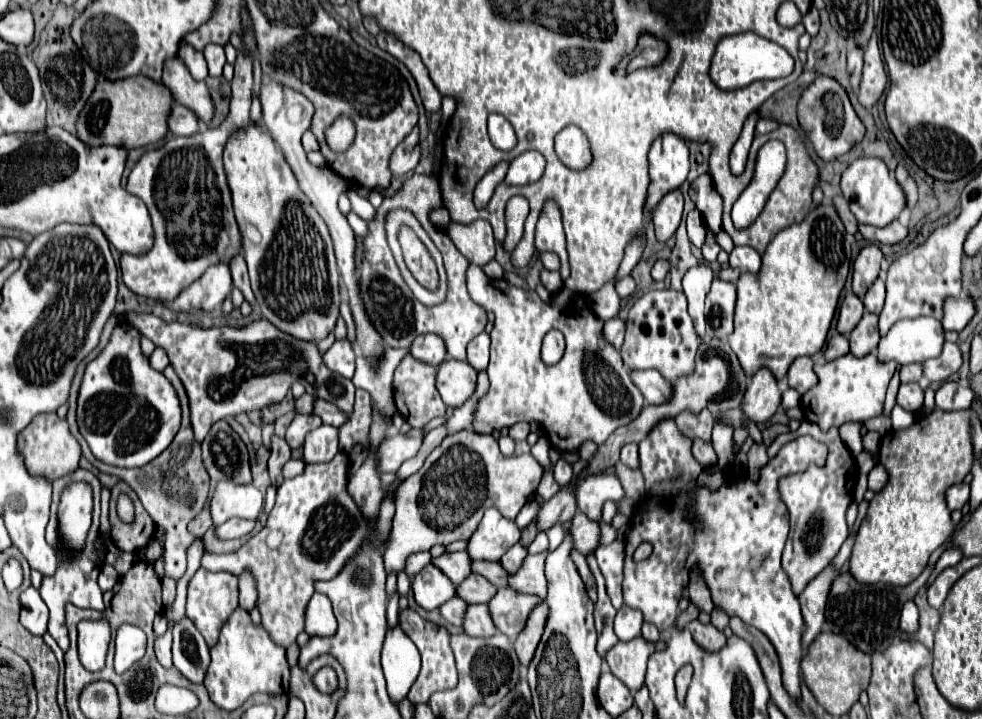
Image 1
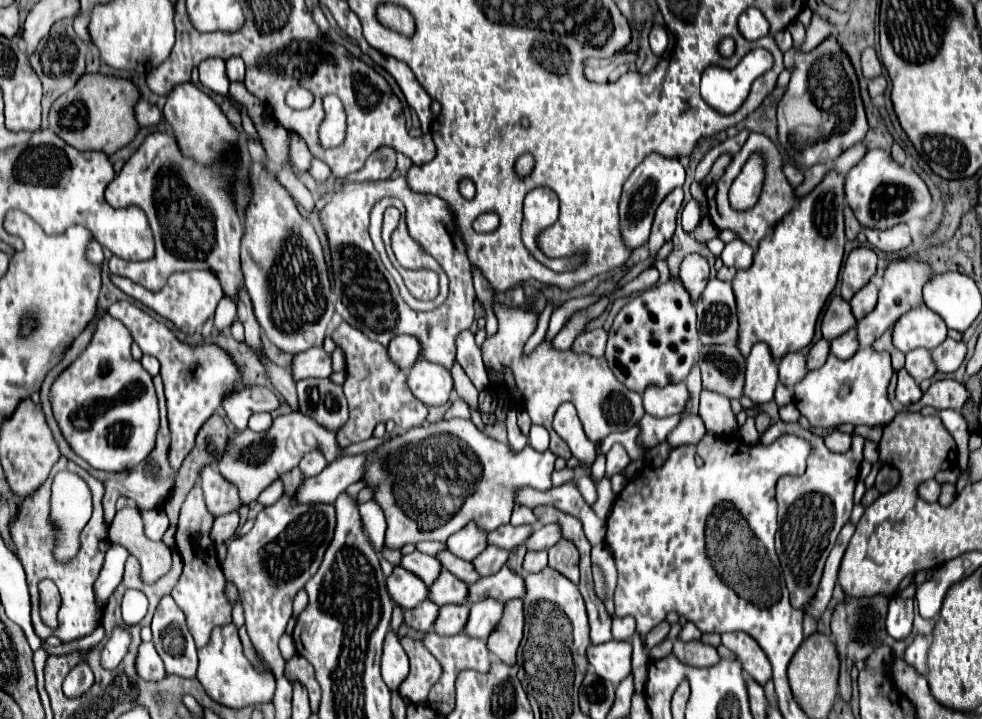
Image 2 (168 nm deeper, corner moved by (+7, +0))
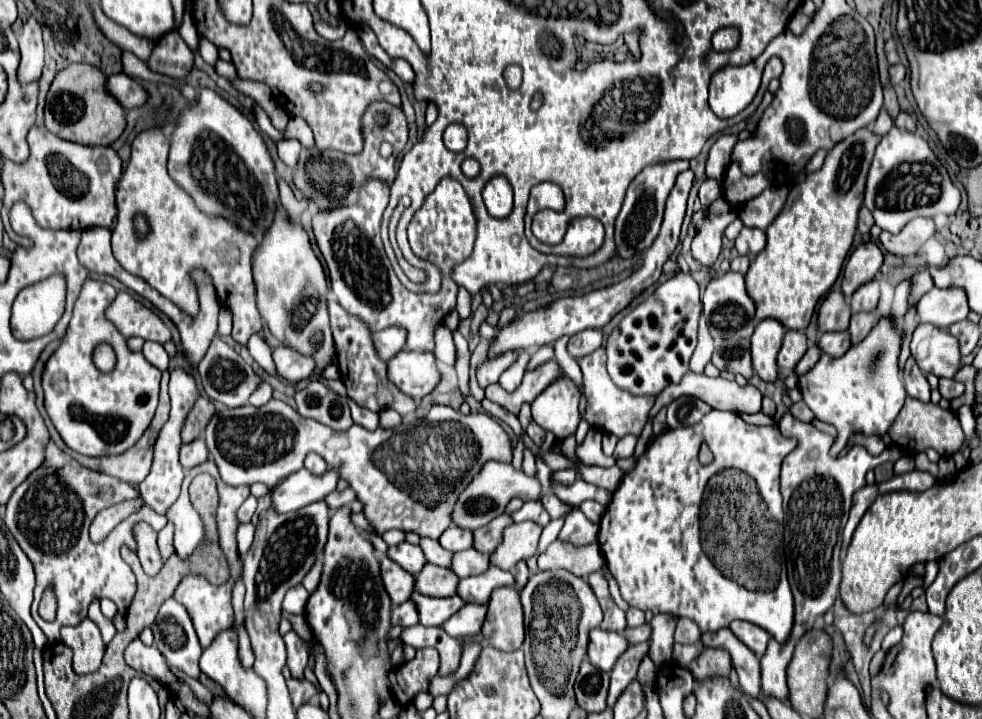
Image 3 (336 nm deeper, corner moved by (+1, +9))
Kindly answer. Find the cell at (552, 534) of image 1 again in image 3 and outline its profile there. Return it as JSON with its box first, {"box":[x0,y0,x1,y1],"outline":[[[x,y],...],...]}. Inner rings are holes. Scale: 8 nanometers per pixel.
{"box":[558,509,598,547],"outline":[[[574,509],[568,517],[566,523],[558,535],[560,541],[566,541],[574,547],[584,547],[590,545],[598,539],[598,525],[588,521],[580,509]]]}

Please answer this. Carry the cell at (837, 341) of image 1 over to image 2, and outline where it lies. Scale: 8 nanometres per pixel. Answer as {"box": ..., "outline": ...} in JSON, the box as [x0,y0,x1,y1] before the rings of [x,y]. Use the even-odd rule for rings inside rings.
{"box":[806,338,828,370],"outline":[[[822,338],[822,340],[818,340],[818,342],[810,348],[810,354],[808,354],[808,358],[806,358],[808,370],[820,368],[820,366],[826,362],[826,358],[828,358],[828,342]]]}

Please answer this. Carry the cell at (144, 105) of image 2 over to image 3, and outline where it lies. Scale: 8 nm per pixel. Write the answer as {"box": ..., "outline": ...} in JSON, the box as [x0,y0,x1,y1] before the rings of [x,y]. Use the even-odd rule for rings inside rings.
{"box":[106,73,148,109],"outline":[[[126,73],[110,75],[106,81],[106,87],[110,89],[110,93],[118,99],[118,103],[124,109],[136,109],[148,101],[148,91],[142,85],[138,85],[132,77],[128,77]]]}

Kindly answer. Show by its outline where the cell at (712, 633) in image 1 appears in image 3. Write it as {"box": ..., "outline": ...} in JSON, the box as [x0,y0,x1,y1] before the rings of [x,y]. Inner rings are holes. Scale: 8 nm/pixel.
{"box":[688,647,730,679],"outline":[[[704,647],[702,653],[688,665],[694,679],[706,679],[710,675],[728,675],[730,673],[730,653],[722,649]]]}

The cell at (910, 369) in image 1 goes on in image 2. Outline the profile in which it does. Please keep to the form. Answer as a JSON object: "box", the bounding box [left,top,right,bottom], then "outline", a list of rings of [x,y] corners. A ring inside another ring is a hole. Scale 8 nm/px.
{"box":[906,348,934,384],"outline":[[[914,348],[906,354],[906,366],[908,374],[920,384],[926,378],[934,376],[934,362],[930,356],[930,350],[926,348]]]}

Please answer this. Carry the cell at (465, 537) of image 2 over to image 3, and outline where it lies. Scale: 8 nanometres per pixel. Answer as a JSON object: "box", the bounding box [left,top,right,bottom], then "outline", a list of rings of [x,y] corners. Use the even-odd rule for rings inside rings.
{"box":[438,525,474,553],"outline":[[[454,525],[454,527],[448,527],[438,541],[448,551],[458,553],[458,551],[464,551],[464,549],[470,549],[472,547],[472,543],[474,543],[474,531]]]}

